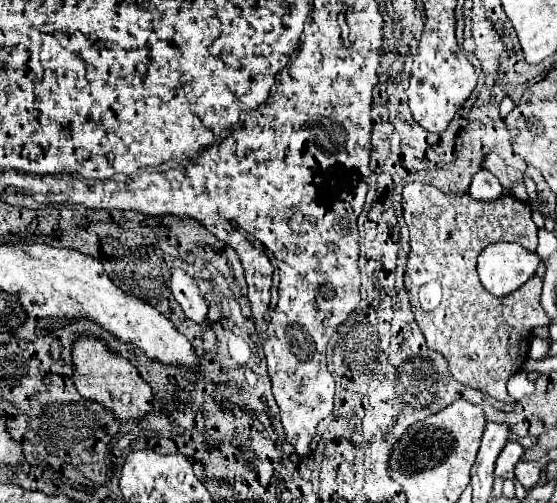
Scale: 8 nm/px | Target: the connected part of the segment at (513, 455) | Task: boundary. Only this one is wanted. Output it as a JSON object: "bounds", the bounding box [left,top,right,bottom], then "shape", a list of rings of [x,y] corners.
{"bounds":[495,442,525,480],"shape":[[[507,442],[507,446],[501,450],[497,464],[495,464],[495,476],[503,480],[515,480],[515,464],[523,456],[525,448],[519,442]]]}

